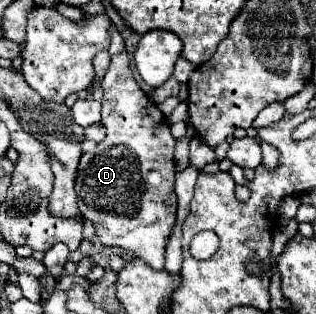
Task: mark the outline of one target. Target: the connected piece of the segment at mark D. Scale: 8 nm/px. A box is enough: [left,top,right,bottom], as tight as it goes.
[75,54,177,270]

